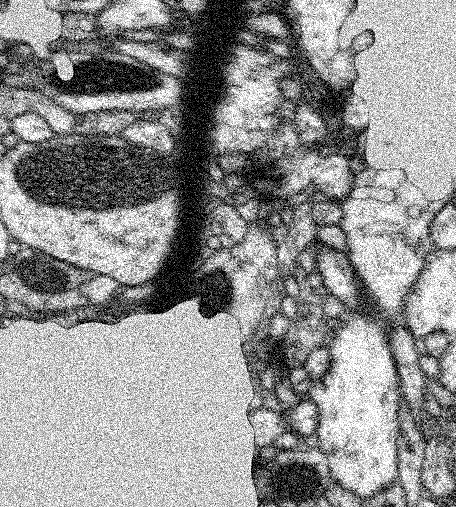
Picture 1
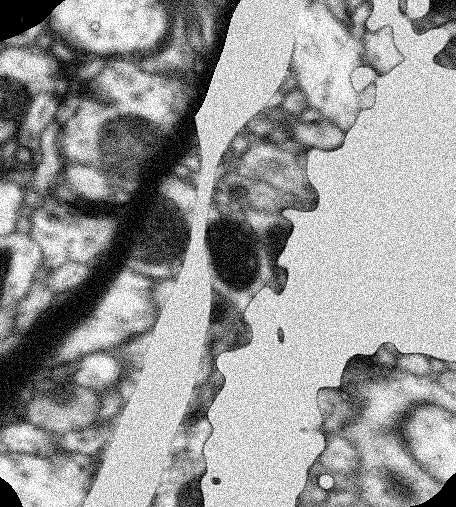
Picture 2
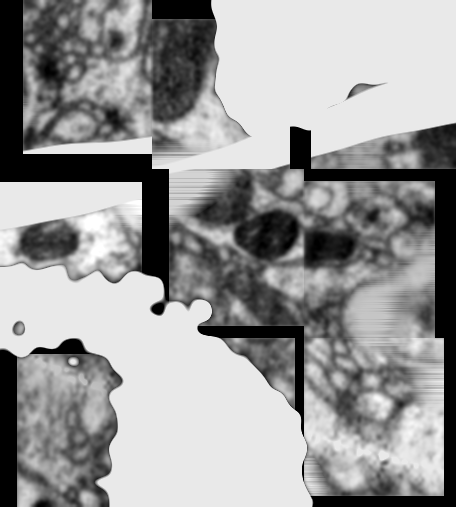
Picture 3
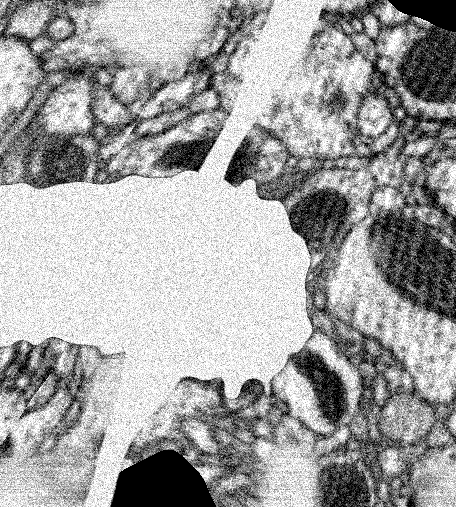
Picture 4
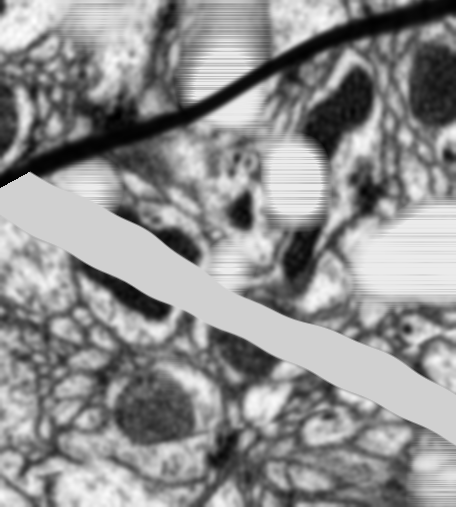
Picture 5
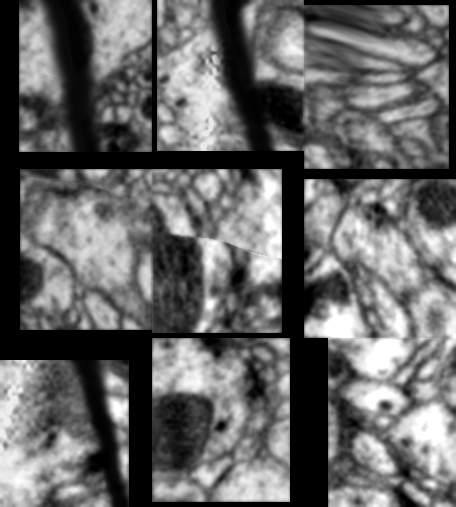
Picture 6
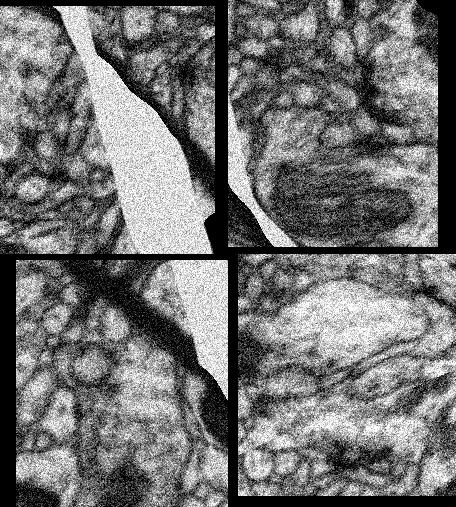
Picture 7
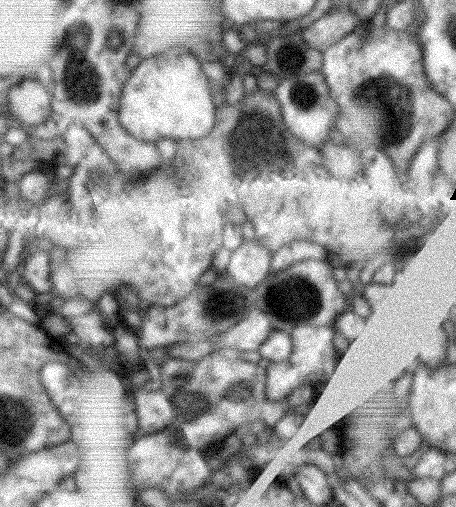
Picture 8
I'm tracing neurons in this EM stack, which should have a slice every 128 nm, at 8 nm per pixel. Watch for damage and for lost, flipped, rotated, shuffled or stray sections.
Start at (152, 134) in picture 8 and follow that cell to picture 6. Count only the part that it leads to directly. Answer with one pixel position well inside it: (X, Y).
(91, 13)

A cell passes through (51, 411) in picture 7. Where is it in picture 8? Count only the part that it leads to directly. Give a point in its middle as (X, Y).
(346, 162)

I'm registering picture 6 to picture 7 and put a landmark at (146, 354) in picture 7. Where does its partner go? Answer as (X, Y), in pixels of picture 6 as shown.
(102, 256)

